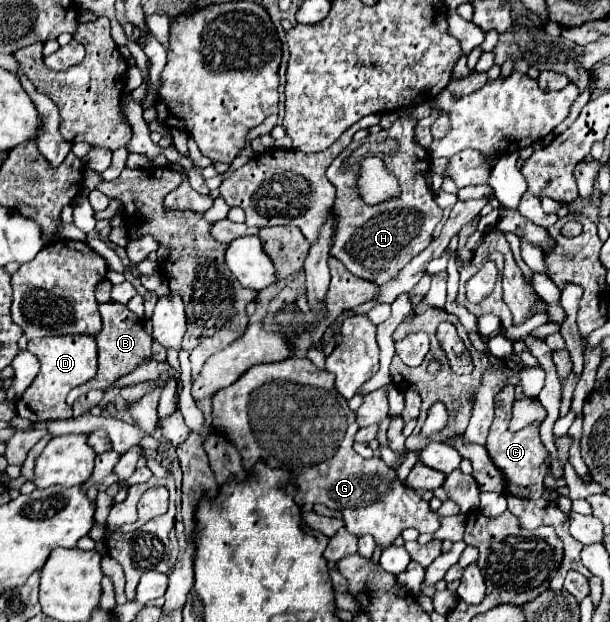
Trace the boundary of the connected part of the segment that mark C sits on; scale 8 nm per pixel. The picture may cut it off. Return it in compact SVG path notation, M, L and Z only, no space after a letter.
M514 385L504 387L496 395L496 399L494 399L496 417L494 417L494 427L492 427L494 439L488 439L486 449L492 455L492 461L496 463L496 467L500 467L504 471L504 475L508 475L508 493L506 493L508 511L520 519L520 527L538 529L540 525L552 525L556 529L558 537L564 541L564 561L562 561L562 565L558 569L558 575L554 577L554 581L550 585L552 589L562 589L562 583L564 583L564 577L566 577L568 569L576 569L584 577L590 577L590 571L586 571L586 567L580 561L580 551L582 551L584 545L580 545L580 541L572 539L572 535L568 533L568 525L564 525L568 517L556 507L556 503L546 501L542 497L542 493L544 493L542 479L544 479L548 467L546 467L546 449L544 449L544 445L540 441L540 433L538 433L540 423L530 423L528 427L524 427L520 431L510 431L508 427L510 419L512 419L514 396Z

